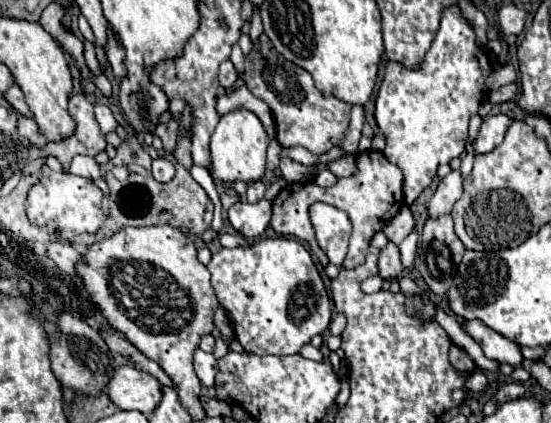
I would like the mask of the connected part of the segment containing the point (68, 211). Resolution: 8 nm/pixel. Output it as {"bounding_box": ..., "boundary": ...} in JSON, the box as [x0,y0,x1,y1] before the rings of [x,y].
{"bounding_box":[25,165,103,239],"boundary":[[[47,165],[41,167],[39,181],[29,189],[25,199],[25,213],[31,225],[51,225],[61,239],[73,239],[81,233],[95,235],[103,227],[103,211],[101,211],[103,191],[85,177],[71,175],[67,171],[53,171]]]}

